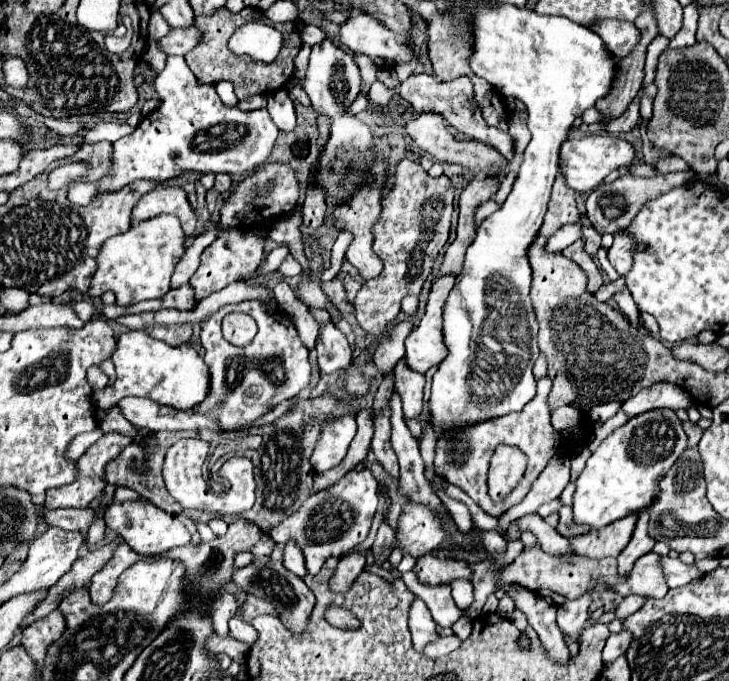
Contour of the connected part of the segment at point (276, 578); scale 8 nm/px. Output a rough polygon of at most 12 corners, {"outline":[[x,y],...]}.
{"outline":[[255,558],[237,588],[269,600],[293,634],[309,624],[315,596],[281,562]]}

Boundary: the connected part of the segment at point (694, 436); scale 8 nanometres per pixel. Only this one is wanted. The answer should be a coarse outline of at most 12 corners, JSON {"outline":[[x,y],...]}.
{"outline":[[683,422],[689,446],[695,448],[703,430],[693,422]]}

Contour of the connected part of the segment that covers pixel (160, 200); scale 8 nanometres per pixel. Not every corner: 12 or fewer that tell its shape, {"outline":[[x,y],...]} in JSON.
{"outline":[[157,186],[133,208],[135,220],[173,214],[187,236],[197,216],[181,186]]}

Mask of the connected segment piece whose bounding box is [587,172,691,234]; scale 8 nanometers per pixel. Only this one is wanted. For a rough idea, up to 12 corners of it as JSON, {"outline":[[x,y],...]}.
{"outline":[[687,172],[619,176],[589,192],[599,234],[623,230],[645,202],[691,180]]}

